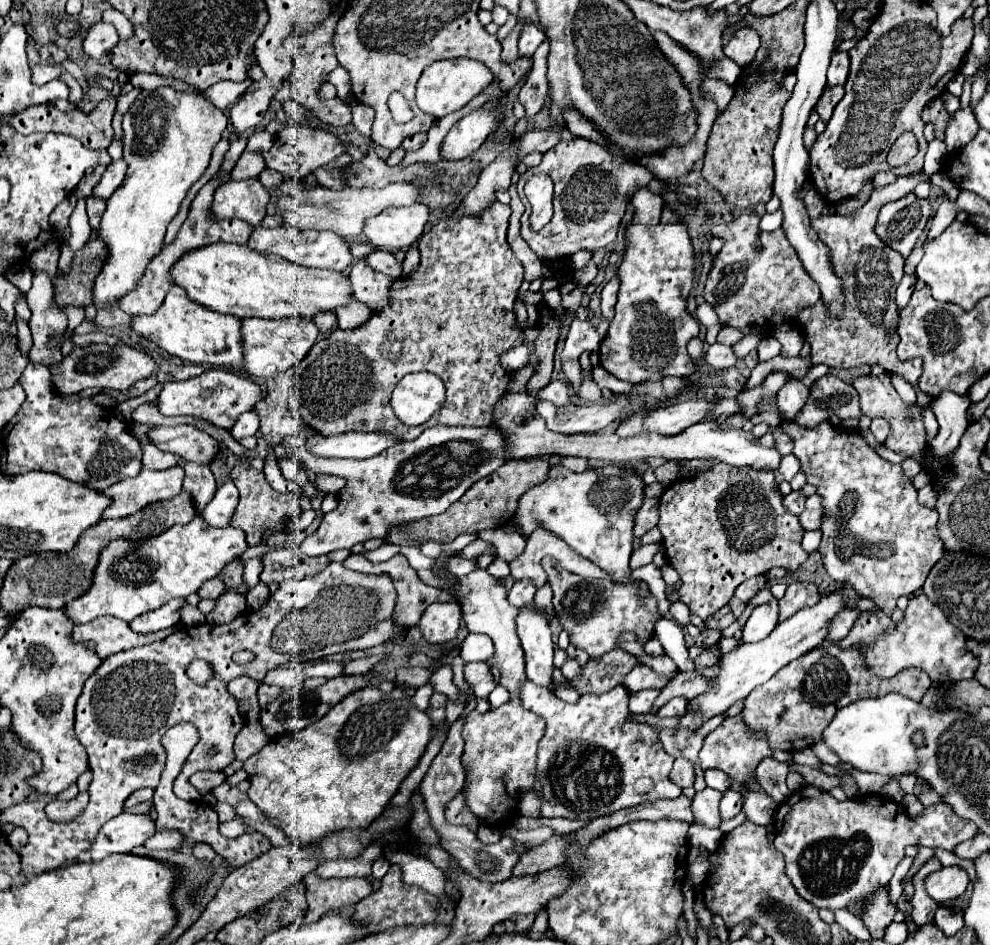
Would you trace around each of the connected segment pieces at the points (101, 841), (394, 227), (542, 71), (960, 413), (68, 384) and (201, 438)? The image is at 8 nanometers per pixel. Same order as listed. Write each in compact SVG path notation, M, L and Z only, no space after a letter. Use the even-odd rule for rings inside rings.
M130 811L110 819L90 847L92 861L102 861L112 853L130 853L156 833L156 823L148 815L134 815Z
M414 203L410 207L390 207L390 211L382 211L376 219L366 219L364 235L376 249L406 249L422 235L428 213L428 207L422 203Z
M546 38L532 56L532 70L526 78L526 83L520 89L520 95L518 95L528 117L534 117L544 107L544 101L549 95L549 85L546 78L549 51L549 41Z
M944 391L938 399L932 399L934 415L940 423L940 431L930 443L932 451L938 457L950 457L958 449L958 443L968 427L966 411L970 407L970 399Z
M90 343L86 347L74 347L70 355L62 357L62 363L58 367L50 367L54 387L62 395L74 395L88 387L100 387L100 389L128 389L138 379L150 377L158 371L156 359L144 349L144 347L110 347L104 343Z
M192 425L156 427L148 433L148 437L158 449L176 453L194 463L210 463L220 451L216 439Z

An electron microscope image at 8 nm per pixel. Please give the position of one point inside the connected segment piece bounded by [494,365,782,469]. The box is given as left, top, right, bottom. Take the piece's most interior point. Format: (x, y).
(526, 435)

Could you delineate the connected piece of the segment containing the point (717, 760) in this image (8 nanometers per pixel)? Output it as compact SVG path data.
M736 715L736 717L726 717L724 723L710 731L704 739L704 745L702 745L702 751L698 755L700 759L700 769L702 771L708 771L708 769L720 769L724 771L728 777L740 781L742 785L748 783L750 775L754 775L758 763L766 757L772 757L772 747L766 739L766 733L764 731L754 731L750 727L746 727L746 723L742 723L742 717Z

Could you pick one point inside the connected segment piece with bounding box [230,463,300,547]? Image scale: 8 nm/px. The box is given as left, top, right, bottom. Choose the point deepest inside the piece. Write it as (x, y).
(261, 510)

